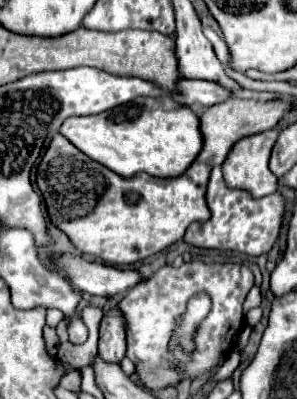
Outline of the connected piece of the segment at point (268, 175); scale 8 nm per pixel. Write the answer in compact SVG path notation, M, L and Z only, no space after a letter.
M270 128L270 130L264 130L264 132L258 132L258 134L252 134L252 136L246 136L242 140L238 140L232 150L228 152L224 164L222 164L222 172L224 172L224 178L226 178L226 184L230 188L242 188L242 190L250 190L250 194L262 198L266 194L272 194L278 190L278 178L270 172L268 168L268 160L270 160L270 152L272 152L272 146L276 142L280 134L280 128Z

